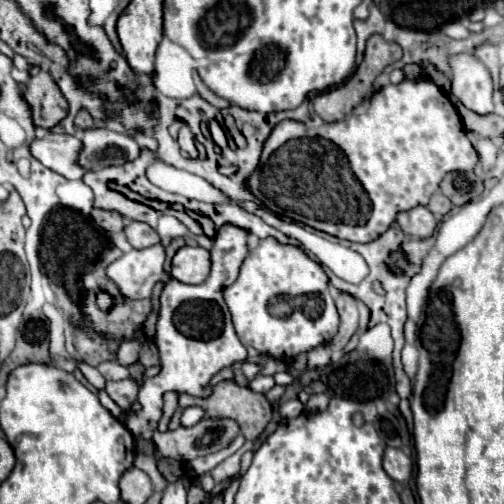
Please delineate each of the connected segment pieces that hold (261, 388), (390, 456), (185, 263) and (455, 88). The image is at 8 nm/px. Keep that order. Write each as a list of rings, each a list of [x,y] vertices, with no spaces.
[[[258,374],[250,383],[249,388],[258,393],[266,393],[275,385],[273,376]]]
[[[400,448],[384,450],[384,470],[396,482],[406,482],[412,476],[412,460]]]
[[[182,246],[172,258],[172,276],[184,284],[202,284],[210,274],[210,252],[200,246]]]
[[[456,54],[450,58],[452,66],[452,92],[454,96],[476,114],[492,114],[492,78],[486,66],[472,54]]]

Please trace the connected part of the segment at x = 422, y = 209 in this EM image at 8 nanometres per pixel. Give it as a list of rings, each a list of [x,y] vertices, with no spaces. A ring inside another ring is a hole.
[[[416,206],[410,212],[400,212],[396,222],[402,232],[412,238],[430,238],[438,226],[438,220],[426,206]]]

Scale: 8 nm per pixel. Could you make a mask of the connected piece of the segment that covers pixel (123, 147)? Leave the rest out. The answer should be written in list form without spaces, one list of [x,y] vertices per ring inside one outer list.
[[[110,128],[84,130],[80,134],[82,150],[76,164],[84,170],[100,170],[112,164],[124,164],[140,154],[140,146],[128,134],[114,132]]]

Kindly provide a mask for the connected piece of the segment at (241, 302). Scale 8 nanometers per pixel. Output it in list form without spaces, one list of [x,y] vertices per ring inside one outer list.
[[[274,238],[260,240],[252,254],[246,256],[240,268],[240,276],[224,290],[224,300],[232,314],[234,330],[240,342],[244,346],[256,348],[260,354],[272,356],[286,364],[298,354],[310,352],[320,344],[328,344],[338,330],[338,312],[332,302],[328,290],[328,276],[324,274],[322,266],[310,260],[300,248],[278,244]]]

